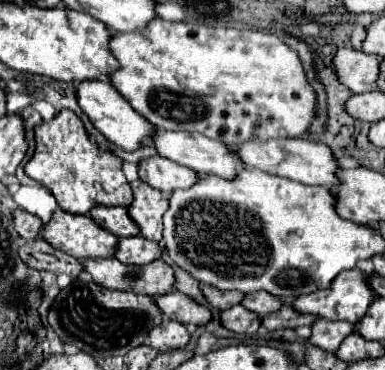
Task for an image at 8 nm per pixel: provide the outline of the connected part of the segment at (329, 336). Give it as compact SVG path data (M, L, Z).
M316 319L312 325L312 335L310 343L316 345L322 351L336 351L338 345L354 331L354 325L346 321L326 321L326 319Z

